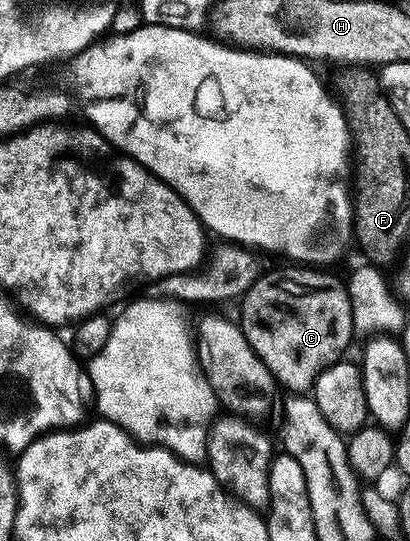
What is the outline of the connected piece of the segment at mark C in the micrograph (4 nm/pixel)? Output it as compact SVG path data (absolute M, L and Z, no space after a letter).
M285 265L282 271L269 271L258 275L245 294L240 296L241 332L247 337L251 349L263 361L263 365L277 383L281 382L289 393L309 393L313 383L332 363L342 362L349 342L355 338L352 323L351 301L346 284L333 275L325 275L321 269L306 269L301 265Z

